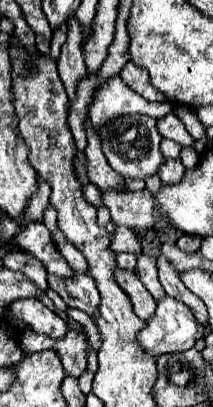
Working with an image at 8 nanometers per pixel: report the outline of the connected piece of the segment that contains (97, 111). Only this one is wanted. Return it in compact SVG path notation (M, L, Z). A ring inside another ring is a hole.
M113 75L97 89L97 95L93 97L93 103L89 107L89 117L93 121L93 127L97 129L109 119L125 113L143 113L159 119L173 112L173 107L168 101L160 103L143 99L139 93L127 87L119 75Z

